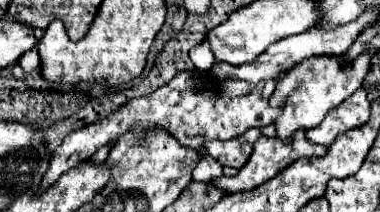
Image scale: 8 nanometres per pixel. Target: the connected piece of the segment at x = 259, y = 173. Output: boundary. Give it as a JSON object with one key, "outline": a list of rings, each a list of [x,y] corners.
{"outline":[[[299,130],[299,132],[293,136],[293,142],[287,144],[287,146],[285,146],[281,140],[277,140],[277,138],[265,138],[265,136],[261,136],[261,138],[255,142],[255,146],[253,146],[253,154],[251,154],[247,166],[243,166],[235,178],[221,176],[221,178],[211,180],[211,184],[213,184],[215,188],[223,190],[223,192],[229,192],[229,194],[231,194],[231,192],[253,190],[253,188],[261,186],[263,182],[271,180],[273,176],[277,176],[277,174],[279,174],[281,170],[285,170],[287,166],[291,166],[291,162],[295,162],[295,160],[299,160],[299,158],[303,158],[303,156],[323,156],[325,152],[327,152],[327,148],[325,148],[325,146],[319,146],[319,144],[311,144],[311,142],[305,138],[305,132],[303,132],[303,130]]]}

